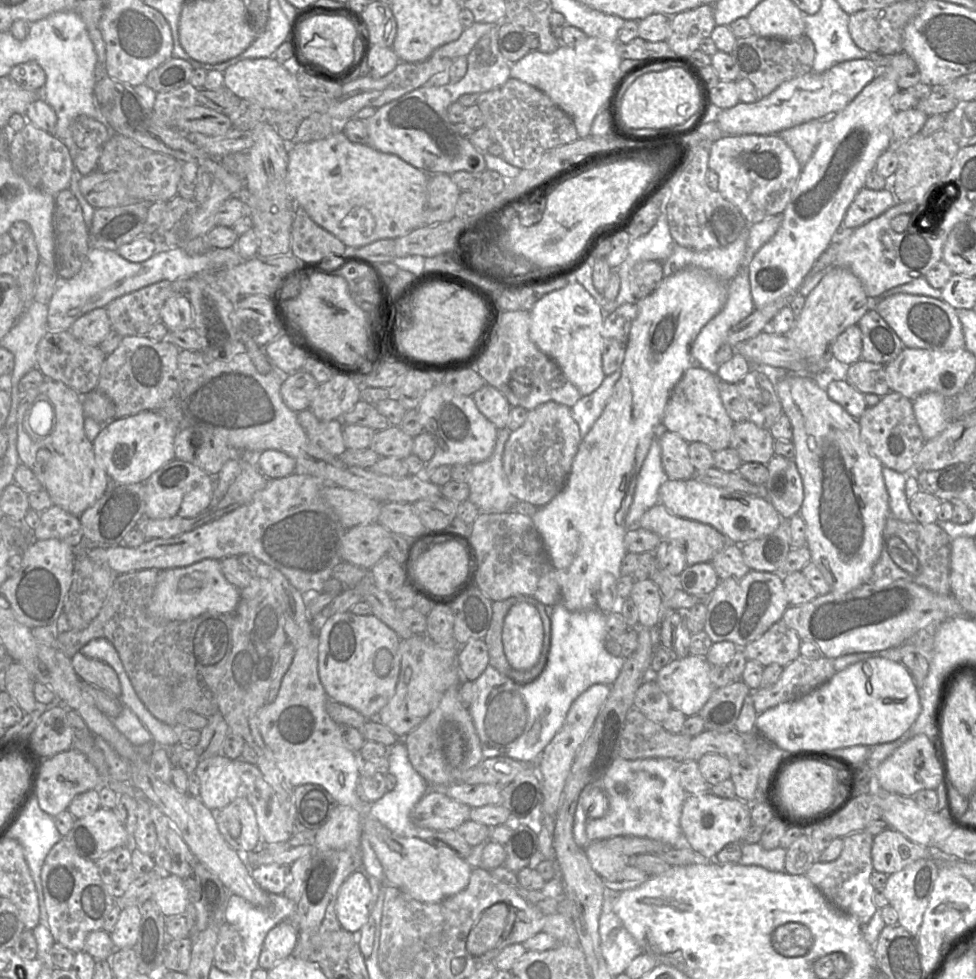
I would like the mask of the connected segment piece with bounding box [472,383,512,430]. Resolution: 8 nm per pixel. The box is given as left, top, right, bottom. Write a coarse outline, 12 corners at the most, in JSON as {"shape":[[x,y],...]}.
{"shape":[[486,383],[472,397],[499,430],[507,427],[512,406]]}

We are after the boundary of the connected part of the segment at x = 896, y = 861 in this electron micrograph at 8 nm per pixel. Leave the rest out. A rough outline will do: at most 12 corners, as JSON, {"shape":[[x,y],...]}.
{"shape":[[888,828],[874,837],[875,871],[891,875],[930,849]]}

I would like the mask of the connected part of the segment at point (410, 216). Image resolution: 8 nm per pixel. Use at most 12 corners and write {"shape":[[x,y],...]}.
{"shape":[[340,130],[288,151],[295,206],[348,247],[423,226],[429,174]]}

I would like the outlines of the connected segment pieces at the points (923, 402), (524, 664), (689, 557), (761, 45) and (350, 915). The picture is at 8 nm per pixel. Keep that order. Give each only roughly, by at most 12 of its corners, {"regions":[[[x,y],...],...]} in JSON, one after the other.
{"regions":[[[936,392],[912,400],[916,422],[931,440],[950,423],[950,400]],[[525,601],[504,619],[502,642],[510,666],[532,668],[544,629]],[[660,502],[635,526],[682,544],[688,566],[730,543],[714,527]],[[752,34],[730,55],[760,98],[812,71],[815,47]],[[365,870],[344,880],[335,912],[342,929],[359,933],[371,914]]]}

